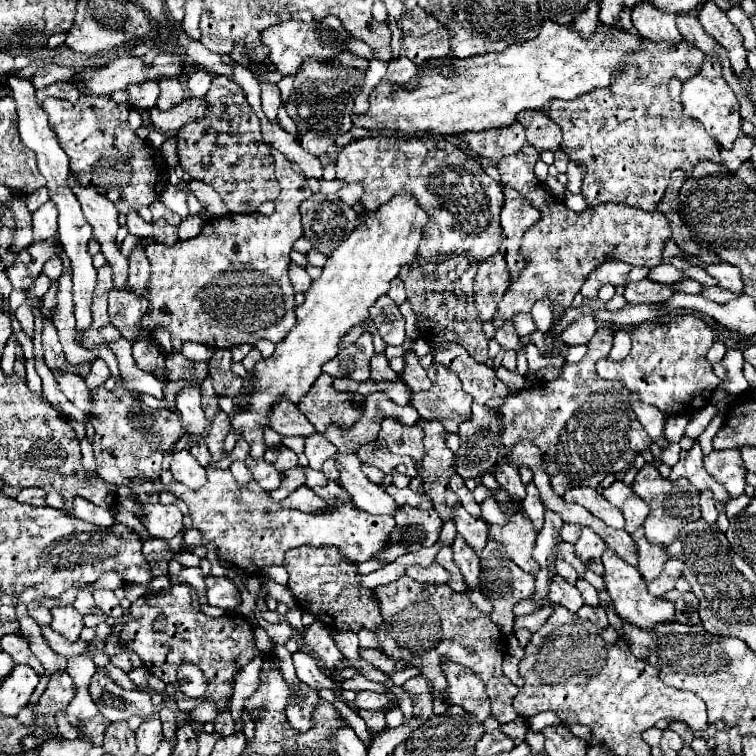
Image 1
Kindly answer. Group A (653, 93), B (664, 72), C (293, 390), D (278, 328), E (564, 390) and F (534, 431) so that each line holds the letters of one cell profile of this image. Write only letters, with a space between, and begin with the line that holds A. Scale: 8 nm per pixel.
A B
C
D
E F

